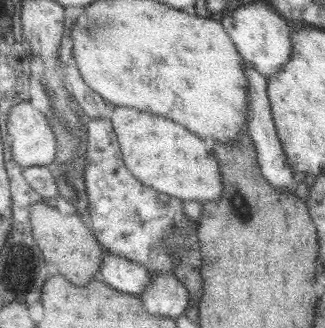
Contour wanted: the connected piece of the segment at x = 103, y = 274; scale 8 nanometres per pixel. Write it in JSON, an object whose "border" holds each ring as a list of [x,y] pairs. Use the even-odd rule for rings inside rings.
{"border":[[[108,253],[104,258],[99,276],[110,286],[140,296],[145,286],[151,283],[153,273],[140,263],[112,253]]]}

